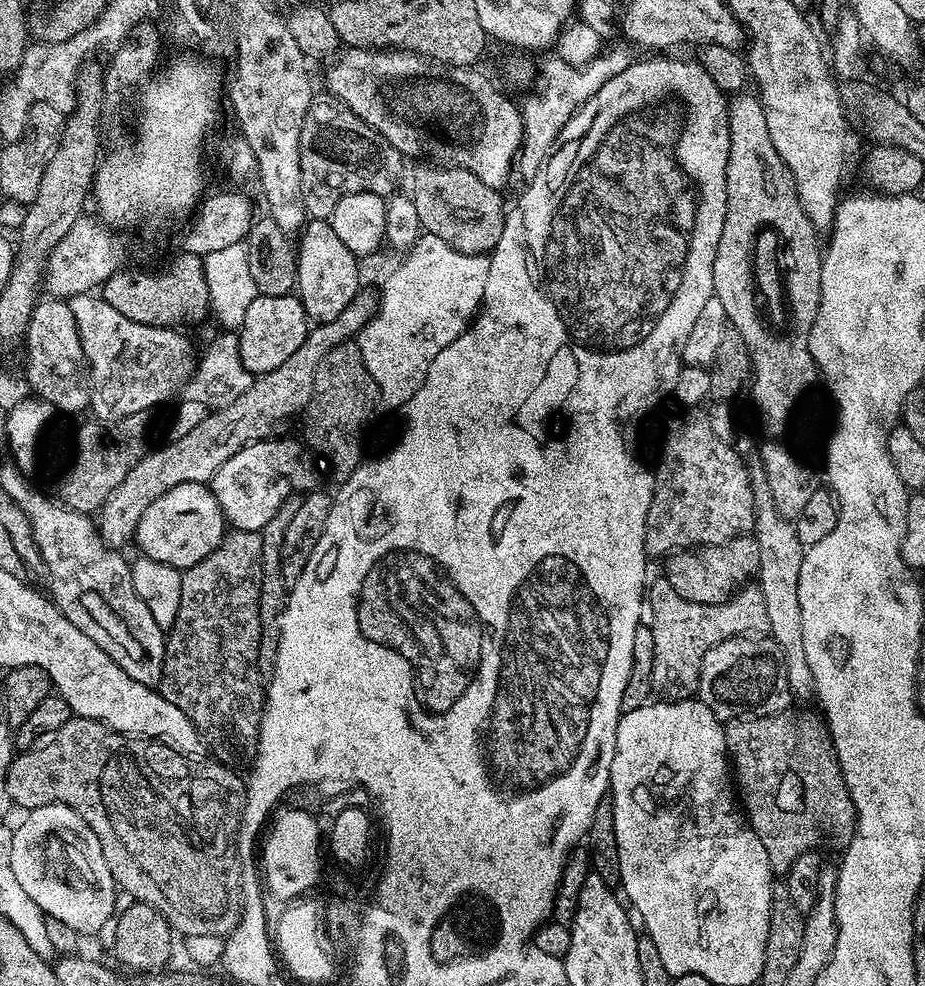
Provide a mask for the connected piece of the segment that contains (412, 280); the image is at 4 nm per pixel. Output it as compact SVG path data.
M429 232L417 236L411 251L416 252L416 257L406 257L405 265L398 265L389 274L388 281L384 284L384 293L379 293L376 312L356 336L366 370L370 370L370 378L374 378L375 384L380 387L381 401L396 410L403 409L410 398L414 398L434 358L438 358L438 354L442 354L442 350L446 350L446 346L450 346L454 338L458 338L469 328L484 303L486 274L490 274L487 255L464 254Z

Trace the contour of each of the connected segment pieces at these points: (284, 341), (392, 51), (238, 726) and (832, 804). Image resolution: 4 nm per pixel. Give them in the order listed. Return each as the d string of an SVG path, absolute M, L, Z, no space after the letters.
M258 295L251 302L238 331L242 364L253 374L278 370L278 366L282 366L282 362L304 344L309 331L310 321L299 295Z
M345 47L332 62L333 64L324 72L323 87L331 92L332 95L337 96L342 102L346 102L346 106L350 106L350 110L354 110L354 114L358 114L358 118L362 118L364 122L385 136L390 144L400 151L401 156L411 158L411 156L418 155L421 148L426 155L433 156L436 159L433 161L439 162L444 166L453 164L470 170L478 178L482 178L482 182L486 182L486 186L497 190L503 189L502 186L507 182L508 175L513 175L514 165L517 163L517 152L519 152L524 138L523 114L516 100L515 102L507 100L482 73L475 72L477 70L475 67L469 66L463 68L462 66L454 66L453 64L439 64L437 60L432 60L429 56L419 56L416 52L407 52L405 48Z
M250 530L229 531L212 553L207 554L206 558L202 558L196 565L183 570L182 602L178 602L178 618L174 618L171 628L167 629L164 642L164 665L162 666L158 691L166 698L166 702L174 702L174 706L178 706L178 710L182 710L182 714L186 714L186 718L190 718L190 722L194 722L194 726L198 730L200 739L204 741L207 751L212 752L216 758L220 759L221 761L217 761L224 766L237 766L236 764L244 763L244 765L247 765L256 755L256 744L252 741L252 736L254 736L254 728L260 728L260 716L264 712L264 698L266 695L266 688L262 680L260 684L262 673L258 666L260 582L262 582L262 538L260 533L251 532Z
M765 714L737 718L724 729L739 803L758 838L762 838L762 846L766 846L773 873L780 878L787 877L790 866L794 866L799 856L819 849L824 836L833 836L836 840L847 842L856 830L854 802L848 793L827 723L819 715L792 715Z

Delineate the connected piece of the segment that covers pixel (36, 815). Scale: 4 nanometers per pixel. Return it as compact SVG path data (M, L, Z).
M43 804L25 816L28 817L12 833L10 867L19 885L46 916L66 922L70 930L87 934L108 928L115 913L118 889L94 830L65 804Z

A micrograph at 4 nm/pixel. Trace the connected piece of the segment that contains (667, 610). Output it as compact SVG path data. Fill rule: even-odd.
M666 578L654 580L646 592L646 608L652 611L650 627L654 634L652 692L660 695L657 697L661 701L690 700L697 695L700 667L708 652L719 649L725 642L768 632L766 598L762 598L759 586L745 586L721 604L703 604L686 602L686 598L674 594L674 586Z

